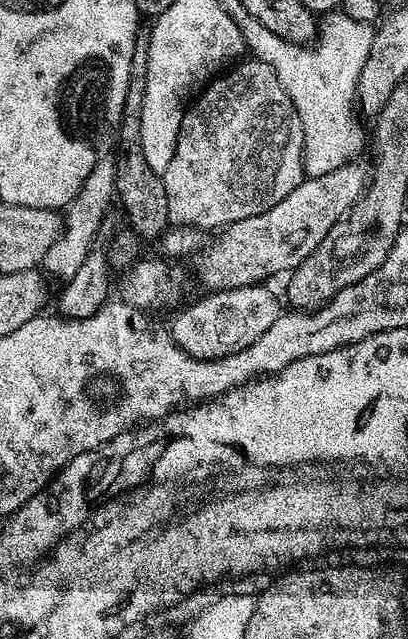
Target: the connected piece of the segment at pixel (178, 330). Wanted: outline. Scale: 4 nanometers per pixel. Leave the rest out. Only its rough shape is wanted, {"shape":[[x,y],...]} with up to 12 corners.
{"shape":[[262,283],[211,290],[169,324],[194,360],[253,346],[281,314]]}

